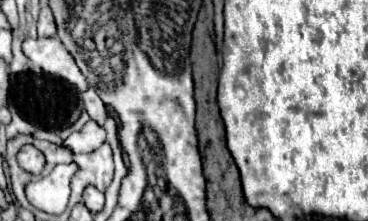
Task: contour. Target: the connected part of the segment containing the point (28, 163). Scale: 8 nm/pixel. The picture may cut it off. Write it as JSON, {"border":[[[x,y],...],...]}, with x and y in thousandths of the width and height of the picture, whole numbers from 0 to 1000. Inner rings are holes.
{"border":[[[65,661],[65,679],[49,697],[49,733],[82,787],[109,787],[120,760],[120,706],[92,661]]]}

